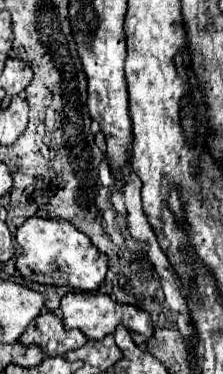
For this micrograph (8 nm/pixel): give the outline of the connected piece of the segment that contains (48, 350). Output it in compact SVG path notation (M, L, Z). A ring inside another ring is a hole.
M44 311L26 327L26 331L20 337L20 343L24 343L24 345L36 343L42 347L42 351L46 355L54 357L54 355L64 355L70 349L82 347L86 343L86 337L82 333L80 335L76 335L72 331L68 333L62 327L60 317L56 317L50 311ZM68 337L70 337L70 343L68 343Z

